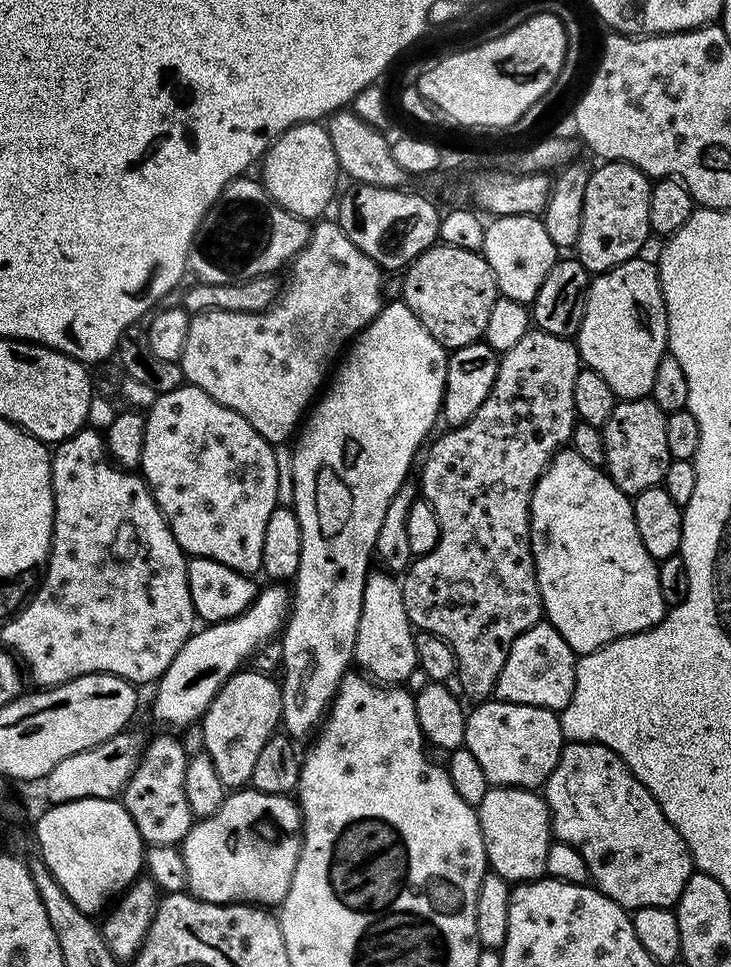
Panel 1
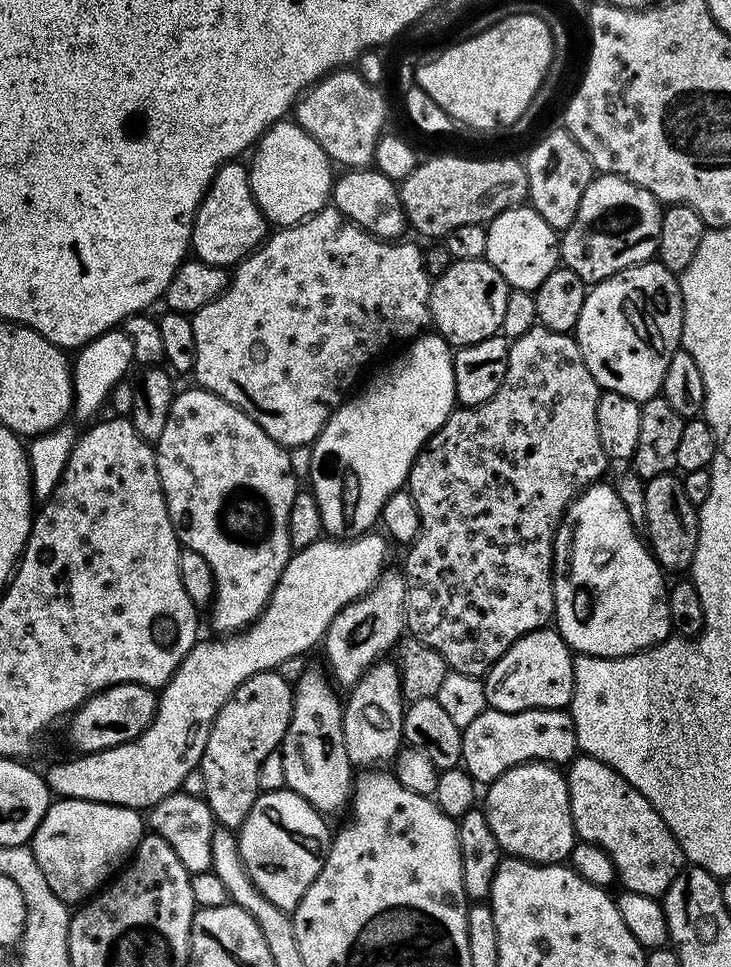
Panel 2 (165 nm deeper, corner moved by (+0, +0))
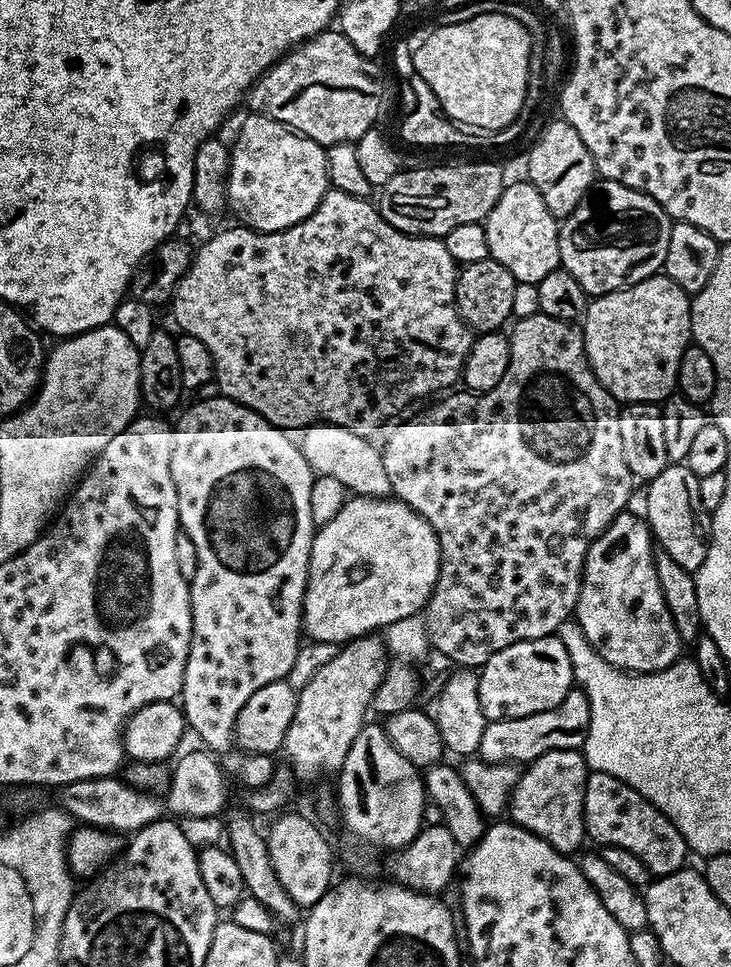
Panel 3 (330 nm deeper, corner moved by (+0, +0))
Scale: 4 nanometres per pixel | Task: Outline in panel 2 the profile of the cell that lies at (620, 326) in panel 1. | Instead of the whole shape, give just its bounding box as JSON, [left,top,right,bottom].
[574,259,684,402]

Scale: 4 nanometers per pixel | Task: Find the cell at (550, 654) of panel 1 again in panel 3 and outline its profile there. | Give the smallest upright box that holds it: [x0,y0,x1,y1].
[478,634,574,721]

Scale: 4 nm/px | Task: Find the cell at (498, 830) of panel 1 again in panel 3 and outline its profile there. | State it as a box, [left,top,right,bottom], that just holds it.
[507,748,589,854]

